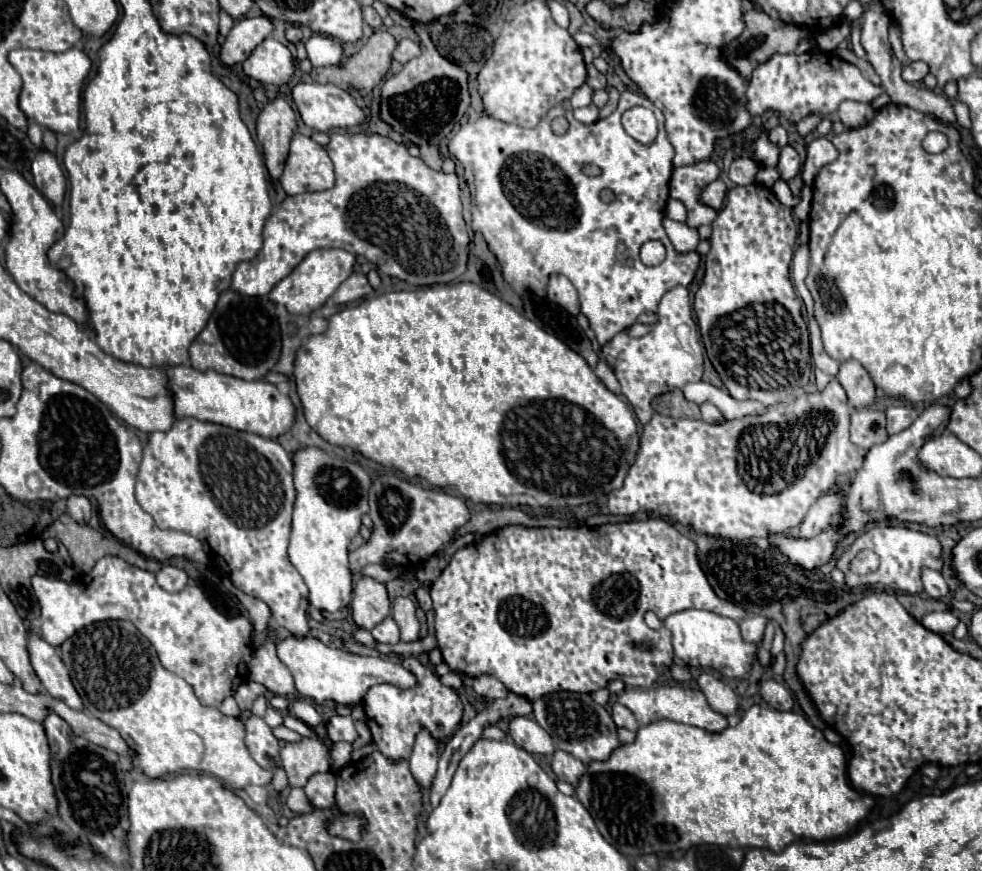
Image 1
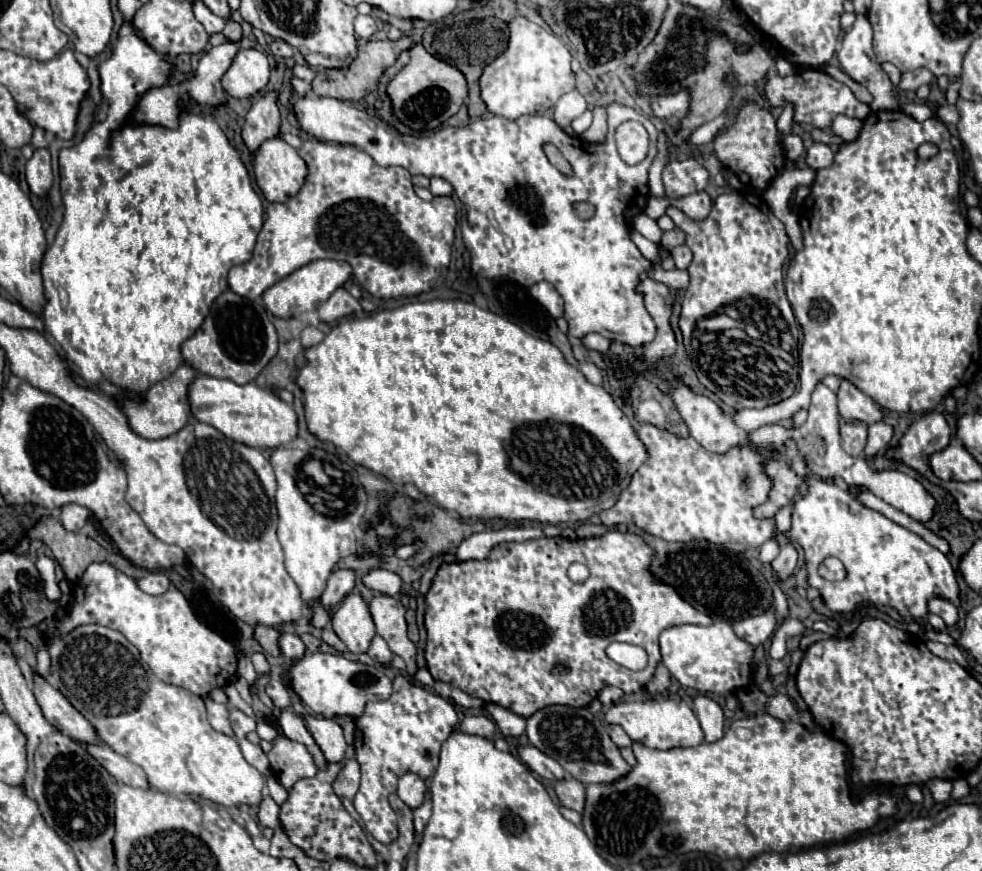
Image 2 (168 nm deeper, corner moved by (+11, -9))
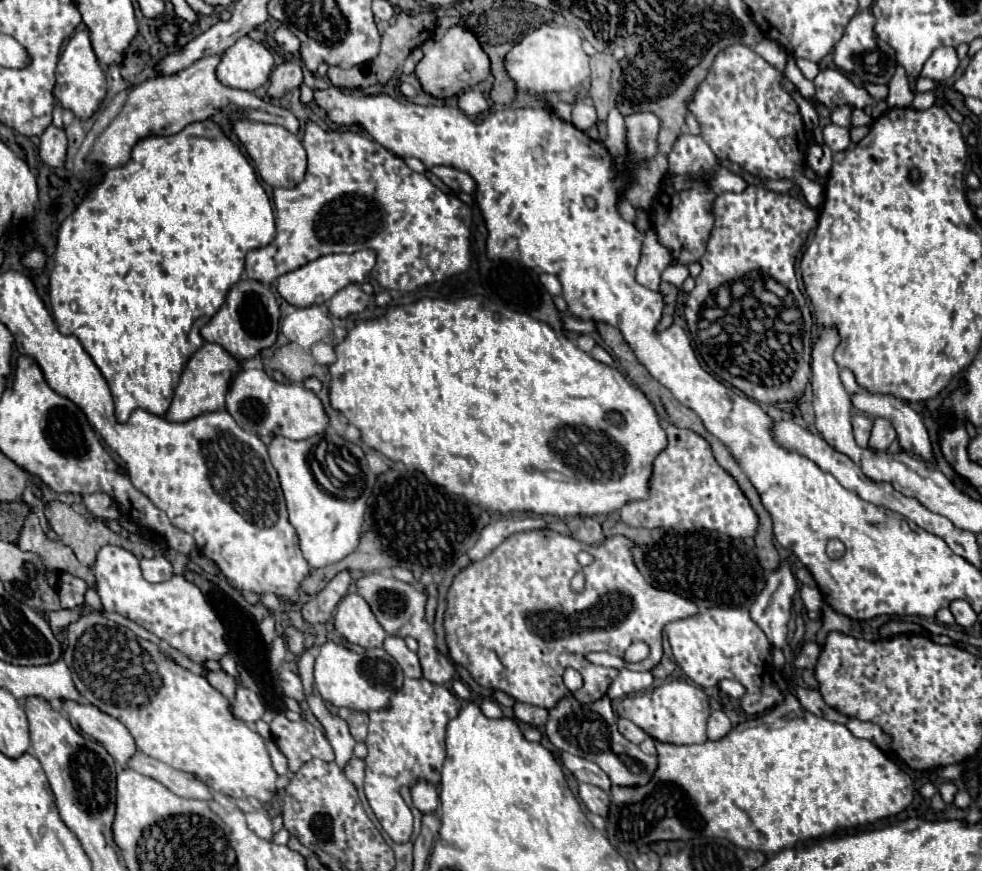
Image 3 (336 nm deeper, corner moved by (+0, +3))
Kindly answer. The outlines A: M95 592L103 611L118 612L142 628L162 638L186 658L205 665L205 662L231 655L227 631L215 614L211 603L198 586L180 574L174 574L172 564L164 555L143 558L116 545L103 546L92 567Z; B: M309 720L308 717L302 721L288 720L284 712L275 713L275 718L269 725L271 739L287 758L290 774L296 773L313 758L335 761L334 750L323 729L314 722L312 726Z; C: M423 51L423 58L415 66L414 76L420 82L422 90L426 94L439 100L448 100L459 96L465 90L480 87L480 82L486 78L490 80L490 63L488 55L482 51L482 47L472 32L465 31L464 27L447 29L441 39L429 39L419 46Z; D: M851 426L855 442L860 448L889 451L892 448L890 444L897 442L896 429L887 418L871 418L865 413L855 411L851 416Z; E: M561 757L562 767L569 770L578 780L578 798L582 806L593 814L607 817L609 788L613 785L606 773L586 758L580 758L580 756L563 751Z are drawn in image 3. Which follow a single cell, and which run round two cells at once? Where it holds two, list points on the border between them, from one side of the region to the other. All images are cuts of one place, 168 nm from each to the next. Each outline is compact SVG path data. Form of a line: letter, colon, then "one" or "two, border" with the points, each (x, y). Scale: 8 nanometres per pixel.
A: two, border (140, 557), (138, 559), (139, 568), (143, 576), (149, 581), (166, 581), (174, 575)
B: one
C: one
D: two, border (873, 418), (870, 433), (868, 447)
E: two, border (579, 783), (593, 783), (608, 792)

